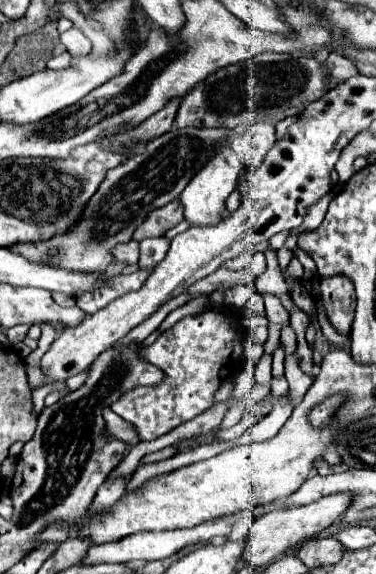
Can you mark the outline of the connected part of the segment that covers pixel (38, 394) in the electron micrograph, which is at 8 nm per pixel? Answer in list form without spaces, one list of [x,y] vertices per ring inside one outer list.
[[[65,381],[56,382],[46,386],[40,386],[32,391],[32,401],[35,414],[39,415],[44,408],[44,400],[48,394],[54,391],[65,391]]]

